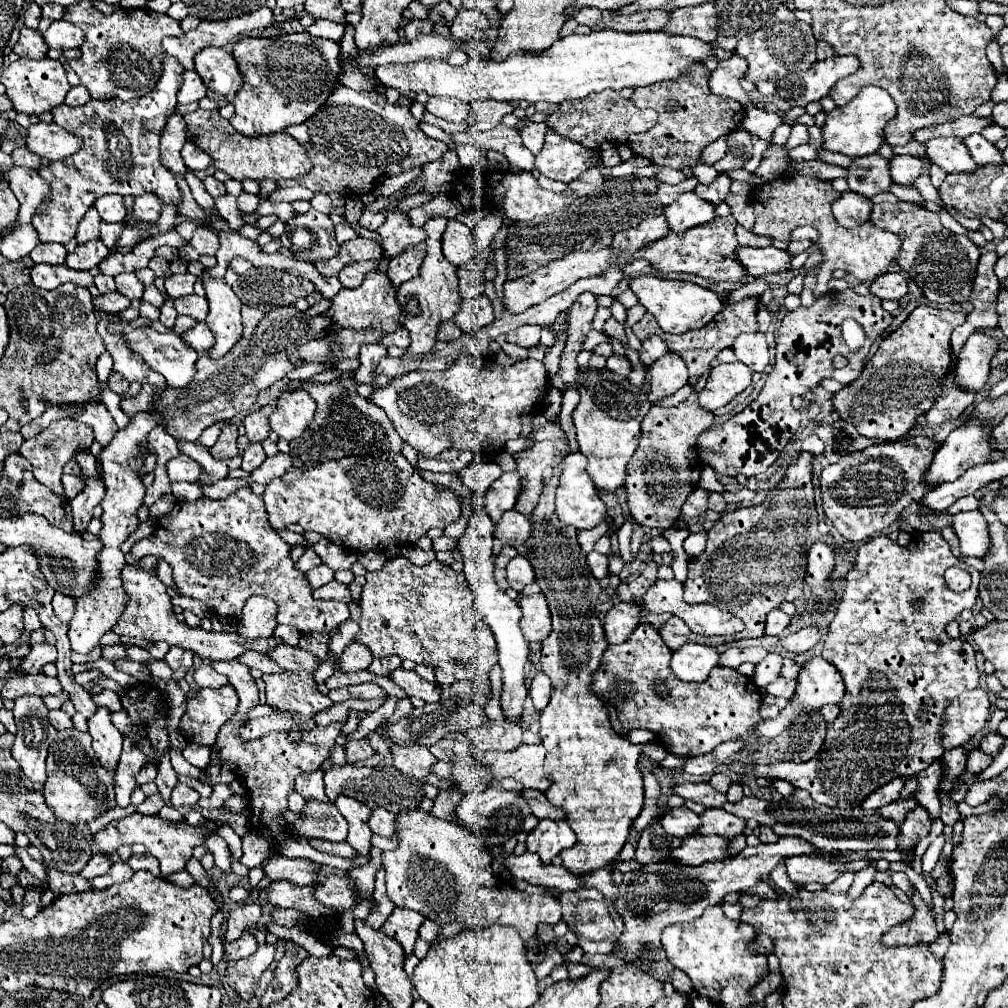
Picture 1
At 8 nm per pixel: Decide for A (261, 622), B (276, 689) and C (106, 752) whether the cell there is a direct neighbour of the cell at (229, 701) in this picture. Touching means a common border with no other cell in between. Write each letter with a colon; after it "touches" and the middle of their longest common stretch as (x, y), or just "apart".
A: apart
B: apart
C: apart

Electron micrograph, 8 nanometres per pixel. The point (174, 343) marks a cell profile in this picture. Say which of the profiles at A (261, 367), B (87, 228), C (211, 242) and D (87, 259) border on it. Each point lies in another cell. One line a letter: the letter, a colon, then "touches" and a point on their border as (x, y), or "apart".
A: touches (189, 381)
B: apart
C: apart
D: apart

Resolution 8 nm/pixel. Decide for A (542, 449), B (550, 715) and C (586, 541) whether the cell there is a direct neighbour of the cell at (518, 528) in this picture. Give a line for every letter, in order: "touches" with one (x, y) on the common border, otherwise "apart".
A: touches (520, 512)
B: touches (530, 532)
C: apart

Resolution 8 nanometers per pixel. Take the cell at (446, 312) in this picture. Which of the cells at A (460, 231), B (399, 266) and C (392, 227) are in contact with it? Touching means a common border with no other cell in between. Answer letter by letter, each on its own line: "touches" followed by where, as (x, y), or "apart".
A: touches (442, 248)
B: touches (419, 269)
C: touches (425, 232)

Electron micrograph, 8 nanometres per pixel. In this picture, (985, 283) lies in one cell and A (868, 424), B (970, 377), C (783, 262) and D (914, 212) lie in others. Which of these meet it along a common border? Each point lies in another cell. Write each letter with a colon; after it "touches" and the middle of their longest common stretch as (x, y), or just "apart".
A: touches (952, 332)
B: touches (967, 339)
C: apart
D: touches (974, 276)

